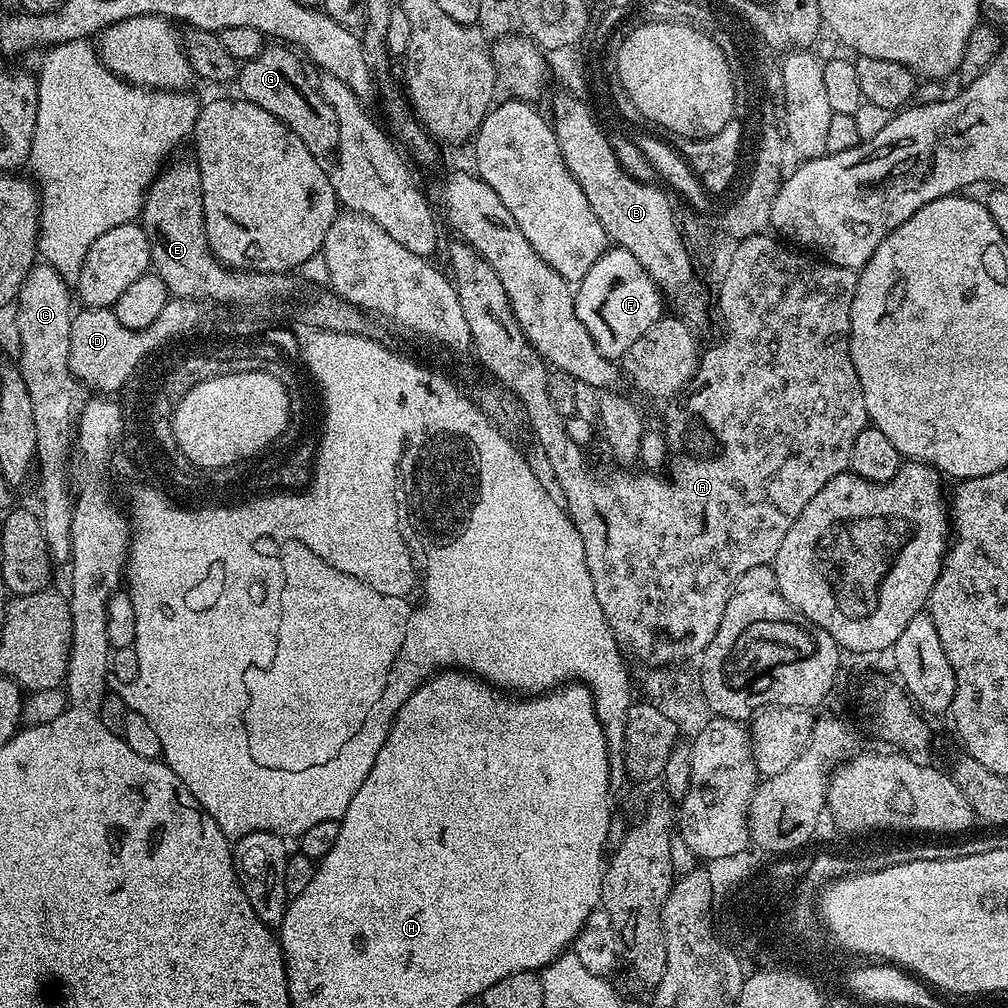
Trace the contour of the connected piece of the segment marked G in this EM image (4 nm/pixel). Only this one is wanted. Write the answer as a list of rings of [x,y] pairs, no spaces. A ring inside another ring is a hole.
[[[265,47],[254,59],[243,61],[238,72],[239,95],[254,106],[262,106],[262,110],[266,110],[266,114],[274,114],[274,118],[281,120],[294,134],[298,134],[298,138],[302,138],[302,146],[306,146],[306,150],[310,150],[310,154],[314,154],[317,158],[331,157],[340,147],[338,118],[334,118],[334,110],[330,106],[330,102],[326,102],[326,98],[322,98],[319,87],[314,80],[308,77],[308,72],[304,69],[305,61],[291,47],[276,47],[280,48]]]

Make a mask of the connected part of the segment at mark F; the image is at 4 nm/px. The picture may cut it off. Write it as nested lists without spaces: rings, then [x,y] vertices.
[[[609,247],[586,270],[586,278],[575,285],[576,313],[582,326],[594,338],[594,346],[608,360],[619,361],[658,322],[662,315],[662,293],[656,283],[646,274],[642,262],[625,248]]]

